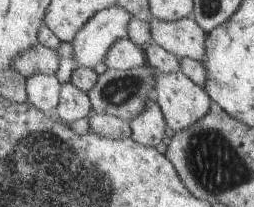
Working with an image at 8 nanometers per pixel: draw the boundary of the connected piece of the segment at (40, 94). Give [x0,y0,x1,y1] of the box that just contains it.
[27,72,63,114]

